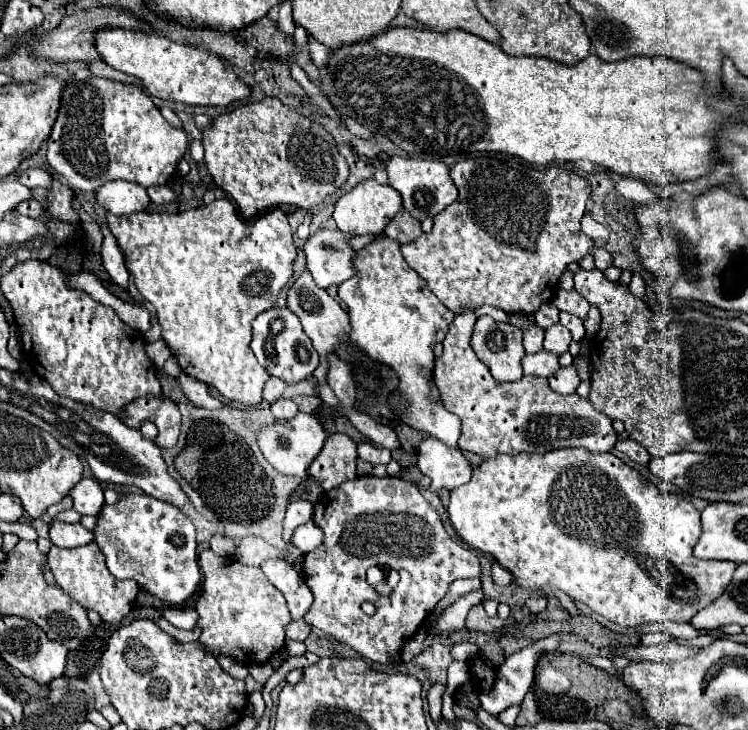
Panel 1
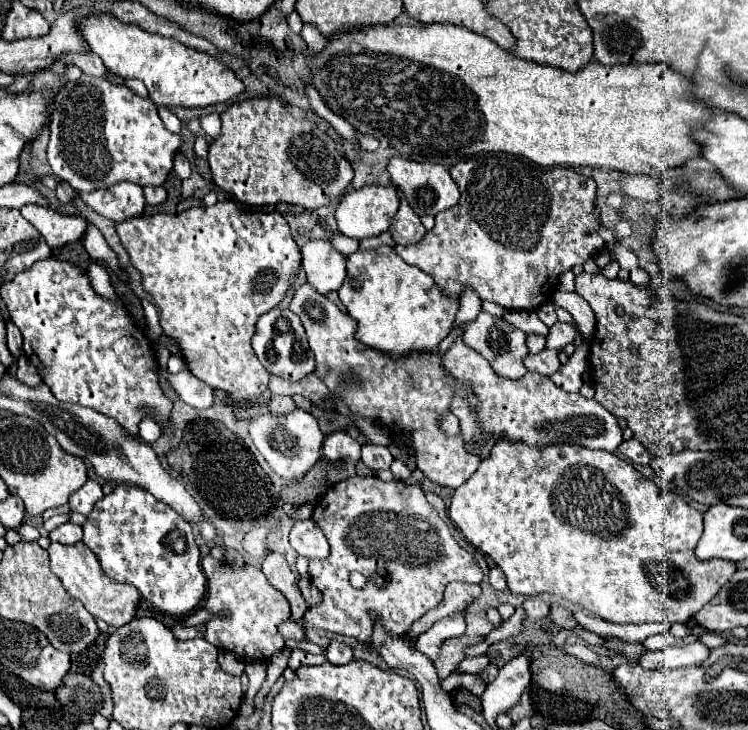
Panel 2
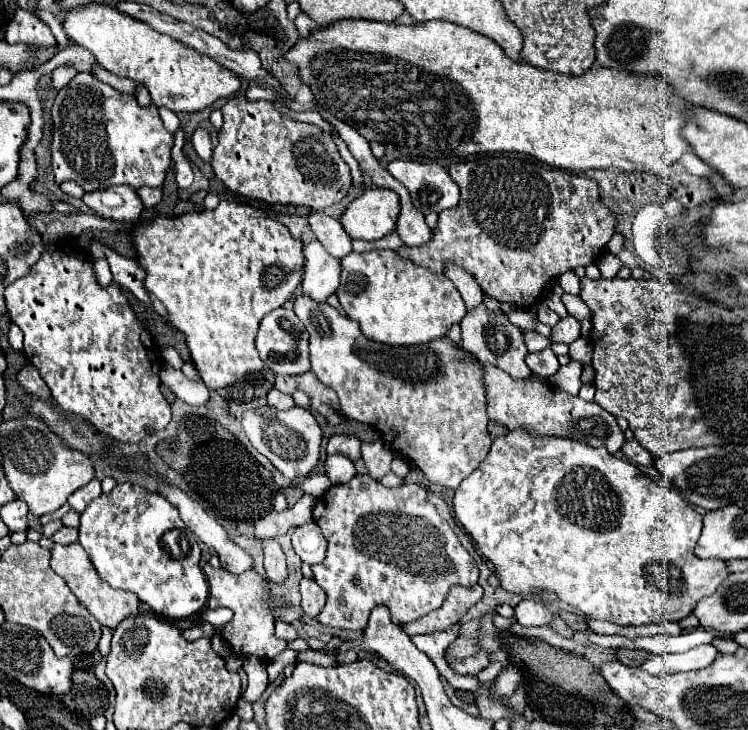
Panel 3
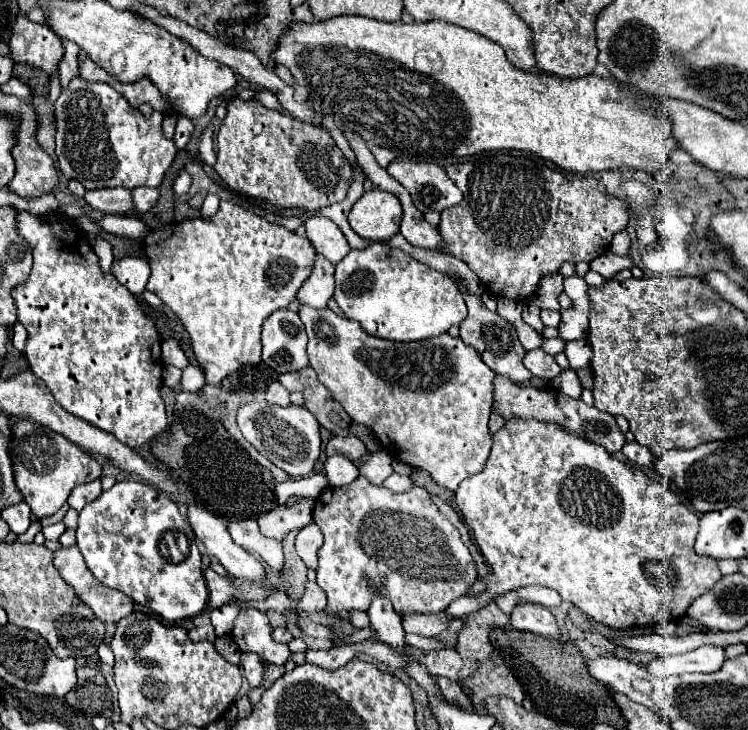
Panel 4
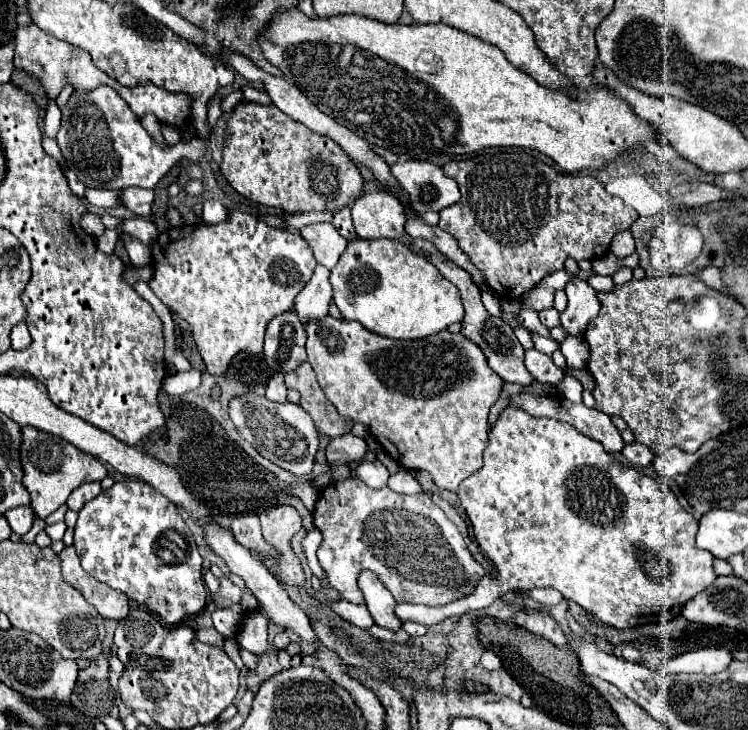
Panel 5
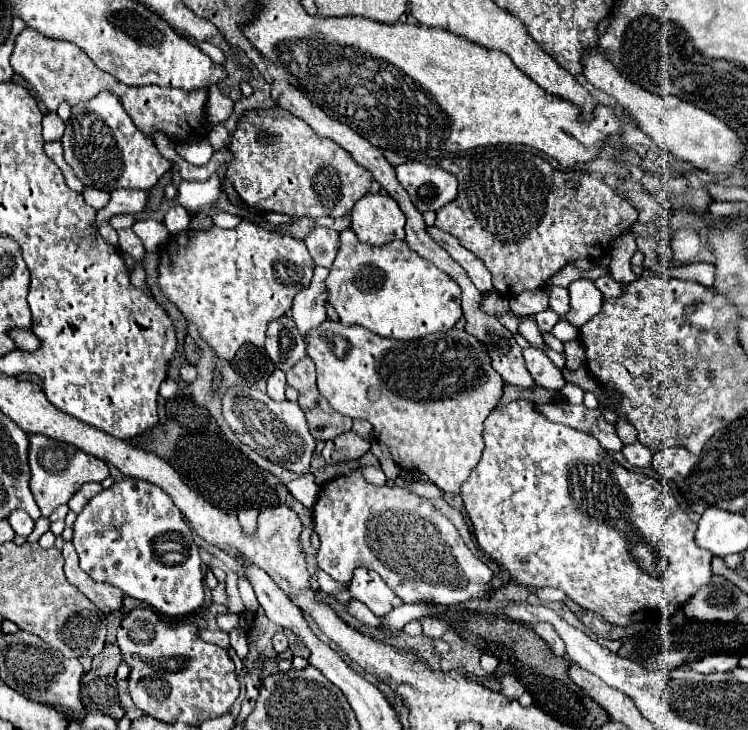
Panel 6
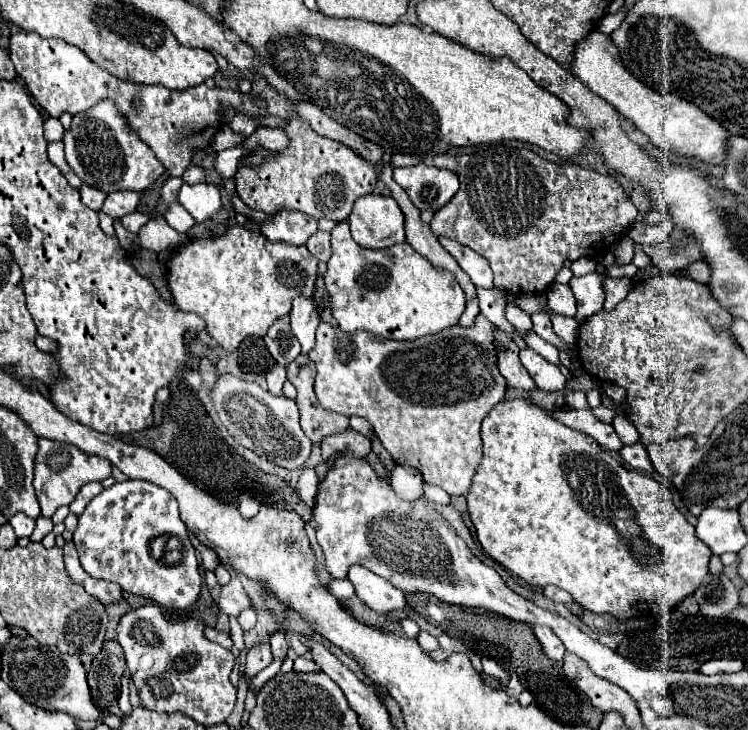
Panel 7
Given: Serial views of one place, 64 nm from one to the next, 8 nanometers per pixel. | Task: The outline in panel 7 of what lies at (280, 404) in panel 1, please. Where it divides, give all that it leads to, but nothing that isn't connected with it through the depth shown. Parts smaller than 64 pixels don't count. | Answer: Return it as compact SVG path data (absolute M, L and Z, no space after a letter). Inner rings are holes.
M274 364L268 372L266 372L266 380L268 380L268 390L274 394L274 396L280 396L282 394L282 384L286 380L286 368L280 366L280 364Z

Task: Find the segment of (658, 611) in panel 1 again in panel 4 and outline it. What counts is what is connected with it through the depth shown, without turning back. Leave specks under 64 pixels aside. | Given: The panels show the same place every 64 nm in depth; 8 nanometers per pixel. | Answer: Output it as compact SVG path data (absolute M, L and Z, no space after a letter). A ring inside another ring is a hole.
M510 418L504 422L504 426L492 436L494 444L490 450L490 456L486 460L486 466L482 472L466 478L460 482L458 490L456 490L456 506L464 516L464 522L472 528L474 540L480 548L480 552L484 554L486 562L494 568L488 578L482 578L484 582L484 592L478 596L462 596L456 602L452 602L444 612L452 618L464 618L470 612L476 612L484 606L488 606L494 598L498 598L500 594L508 592L508 590L516 590L522 586L530 586L530 584L540 584L546 588L554 588L562 600L578 606L582 612L586 612L588 616L592 616L596 622L614 628L614 630L628 630L632 626L652 626L652 624L660 624L660 622L670 622L670 620L678 620L684 616L686 608L690 606L690 602L694 598L698 598L700 594L708 592L718 580L720 580L720 572L716 566L714 558L696 554L694 550L694 540L698 534L698 516L694 512L690 512L674 492L670 492L668 488L664 488L658 480L648 478L642 470L638 470L636 466L624 464L620 460L616 460L614 456L610 456L606 452L604 446L600 444L592 444L572 432L566 432L562 426L554 424L554 422L536 422L536 420L524 420L524 418ZM568 480L568 500L564 498L564 484Z

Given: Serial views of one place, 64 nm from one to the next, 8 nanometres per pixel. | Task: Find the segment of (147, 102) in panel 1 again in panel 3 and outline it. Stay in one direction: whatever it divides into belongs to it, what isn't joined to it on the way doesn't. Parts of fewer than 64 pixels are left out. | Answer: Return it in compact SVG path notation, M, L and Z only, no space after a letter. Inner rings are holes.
M76 74L70 80L70 84L56 94L52 106L52 120L54 120L52 166L54 166L56 182L74 180L86 192L102 190L118 184L126 184L132 188L162 186L166 170L172 162L170 152L174 146L174 136L166 132L158 116L158 108L154 104L148 108L140 108L136 98L114 90L112 86L96 80L92 74Z

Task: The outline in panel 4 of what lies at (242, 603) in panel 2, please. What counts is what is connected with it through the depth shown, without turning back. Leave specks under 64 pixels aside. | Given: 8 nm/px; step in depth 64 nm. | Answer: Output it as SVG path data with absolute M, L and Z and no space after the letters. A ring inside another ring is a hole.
M208 568L204 572L204 578L206 578L206 586L210 590L210 606L212 608L218 608L232 600L232 594L236 592L236 588L232 586L232 578L222 578L212 568ZM242 607L234 628L232 638L240 652L256 652L262 660L284 666L290 658L286 644L276 644L272 640L272 628L264 612L253 607Z

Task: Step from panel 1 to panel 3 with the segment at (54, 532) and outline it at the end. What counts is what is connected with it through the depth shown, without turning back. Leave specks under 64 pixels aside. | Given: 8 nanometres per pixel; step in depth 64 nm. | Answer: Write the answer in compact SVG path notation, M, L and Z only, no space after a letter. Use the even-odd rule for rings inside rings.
M62 526L62 528L52 536L52 540L58 542L58 544L64 544L64 546L74 544L74 542L78 542L78 528L66 528L66 526Z

